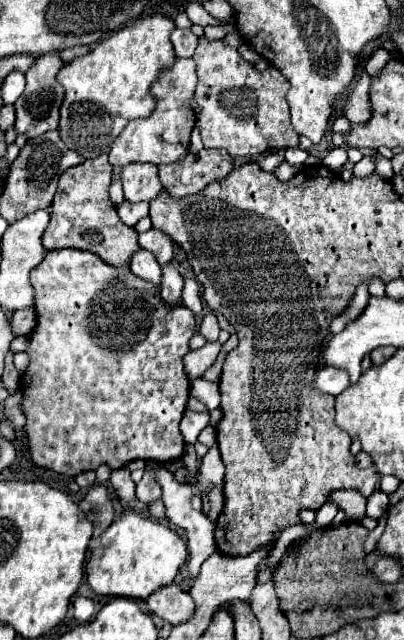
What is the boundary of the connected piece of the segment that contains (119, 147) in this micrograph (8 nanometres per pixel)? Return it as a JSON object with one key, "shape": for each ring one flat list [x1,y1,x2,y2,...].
{"shape":[[176,57,176,61,158,75,156,83,150,89,156,101,156,109,146,119,128,121,124,131,113,142,108,155,110,164,113,167,123,167,133,162,160,165,160,163,178,161,190,145,190,133,196,123,196,114,192,109,192,97,194,97,196,83,198,83,198,77,196,77,194,61]]}

